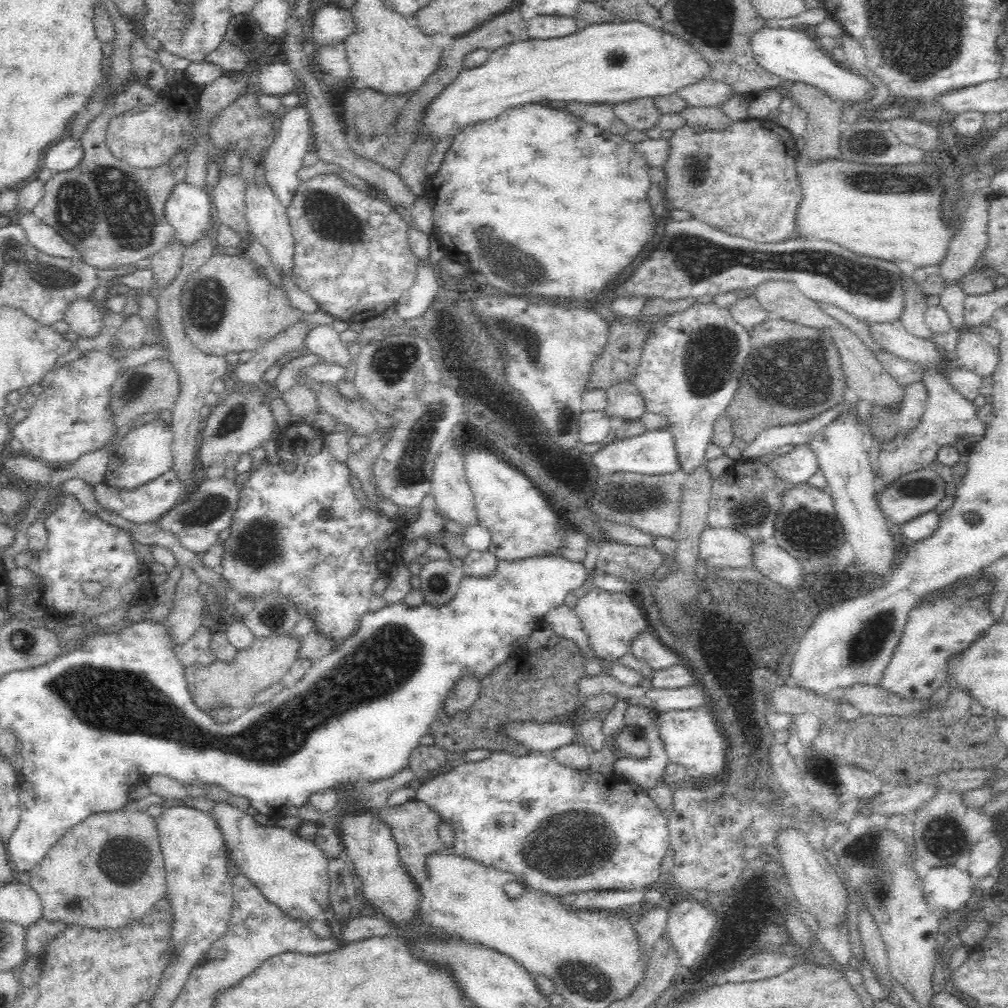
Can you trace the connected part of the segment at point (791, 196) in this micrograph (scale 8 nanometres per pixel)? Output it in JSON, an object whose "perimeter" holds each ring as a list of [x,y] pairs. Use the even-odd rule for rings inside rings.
{"perimeter":[[[767,118],[765,120],[746,119],[745,121],[734,121],[730,128],[722,130],[722,132],[697,130],[686,125],[674,131],[674,135],[670,139],[670,151],[672,151],[670,152],[670,160],[668,160],[668,164],[664,166],[663,170],[667,174],[666,181],[664,182],[667,188],[666,201],[671,202],[674,208],[692,213],[694,219],[705,222],[711,228],[716,228],[729,236],[750,238],[753,242],[774,243],[786,241],[790,238],[790,234],[794,234],[798,230],[797,214],[804,194],[797,175],[797,160],[799,155],[796,148],[796,138],[786,127],[782,127],[777,122],[772,122],[772,120],[767,120]]]}

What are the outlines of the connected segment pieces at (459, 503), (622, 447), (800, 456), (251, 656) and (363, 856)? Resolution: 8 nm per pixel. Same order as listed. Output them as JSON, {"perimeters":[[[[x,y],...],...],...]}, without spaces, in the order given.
{"perimeters":[[[[456,445],[444,448],[439,456],[432,479],[432,493],[439,511],[464,530],[478,525],[475,496],[468,480],[462,453]]],[[[666,429],[646,431],[640,436],[614,441],[594,455],[592,462],[597,467],[617,472],[627,470],[644,475],[667,475],[683,470],[672,433]]],[[[795,446],[780,458],[776,457],[773,460],[773,469],[795,486],[804,484],[820,471],[815,452],[806,446]]],[[[294,630],[284,633],[274,632],[263,638],[255,638],[249,648],[240,649],[236,662],[230,666],[222,661],[215,662],[209,667],[195,662],[189,667],[184,667],[190,694],[196,705],[204,711],[210,709],[218,700],[228,702],[232,707],[248,704],[254,692],[282,682],[284,675],[290,672],[290,666],[298,658],[300,648],[302,648],[302,635],[296,635]]],[[[366,813],[340,820],[341,832],[344,834],[343,843],[350,855],[351,864],[357,870],[357,876],[363,882],[363,893],[373,902],[381,904],[381,908],[394,920],[408,918],[416,904],[421,900],[414,885],[408,881],[408,875],[398,865],[397,853],[395,852],[394,840],[390,839],[390,831],[382,827],[382,823]]]]}

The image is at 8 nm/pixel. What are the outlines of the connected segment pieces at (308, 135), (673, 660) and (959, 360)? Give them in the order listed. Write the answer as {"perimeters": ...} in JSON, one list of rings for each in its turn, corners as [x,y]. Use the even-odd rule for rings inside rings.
{"perimeters":[[[[298,106],[288,114],[284,114],[278,130],[276,142],[270,146],[270,152],[262,162],[262,166],[264,166],[266,186],[270,187],[282,207],[288,208],[292,204],[299,185],[298,171],[303,168],[305,155],[313,148],[312,127],[307,109]]],[[[653,633],[640,636],[634,642],[631,653],[638,660],[648,663],[655,671],[688,662],[680,654],[677,654],[674,650],[670,650],[663,643],[660,643]]],[[[964,329],[954,355],[954,367],[971,370],[981,379],[991,377],[1000,362],[999,348],[984,342],[973,330]]]]}

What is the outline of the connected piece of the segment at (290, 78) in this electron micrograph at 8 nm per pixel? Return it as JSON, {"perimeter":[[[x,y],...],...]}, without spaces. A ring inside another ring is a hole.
{"perimeter":[[[286,63],[264,64],[258,75],[260,93],[283,96],[298,90],[298,79],[292,66]]]}

